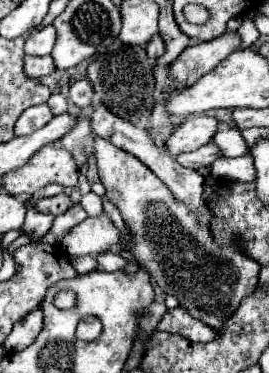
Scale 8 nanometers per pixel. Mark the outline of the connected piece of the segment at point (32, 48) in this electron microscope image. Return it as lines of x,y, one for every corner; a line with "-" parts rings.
48,25
28,37
24,51
26,51
26,55
34,55
34,57
50,55
50,51
54,47
54,39
56,39
56,31
52,25

